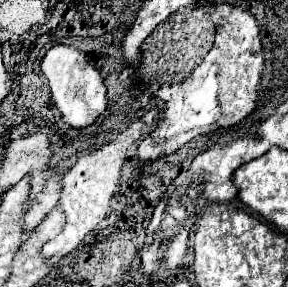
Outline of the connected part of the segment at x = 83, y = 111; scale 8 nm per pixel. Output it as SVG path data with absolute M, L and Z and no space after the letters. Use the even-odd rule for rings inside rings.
M54 45L42 59L42 71L52 89L52 105L56 105L70 127L92 125L106 109L106 85L98 69L86 59L84 53L68 45Z

